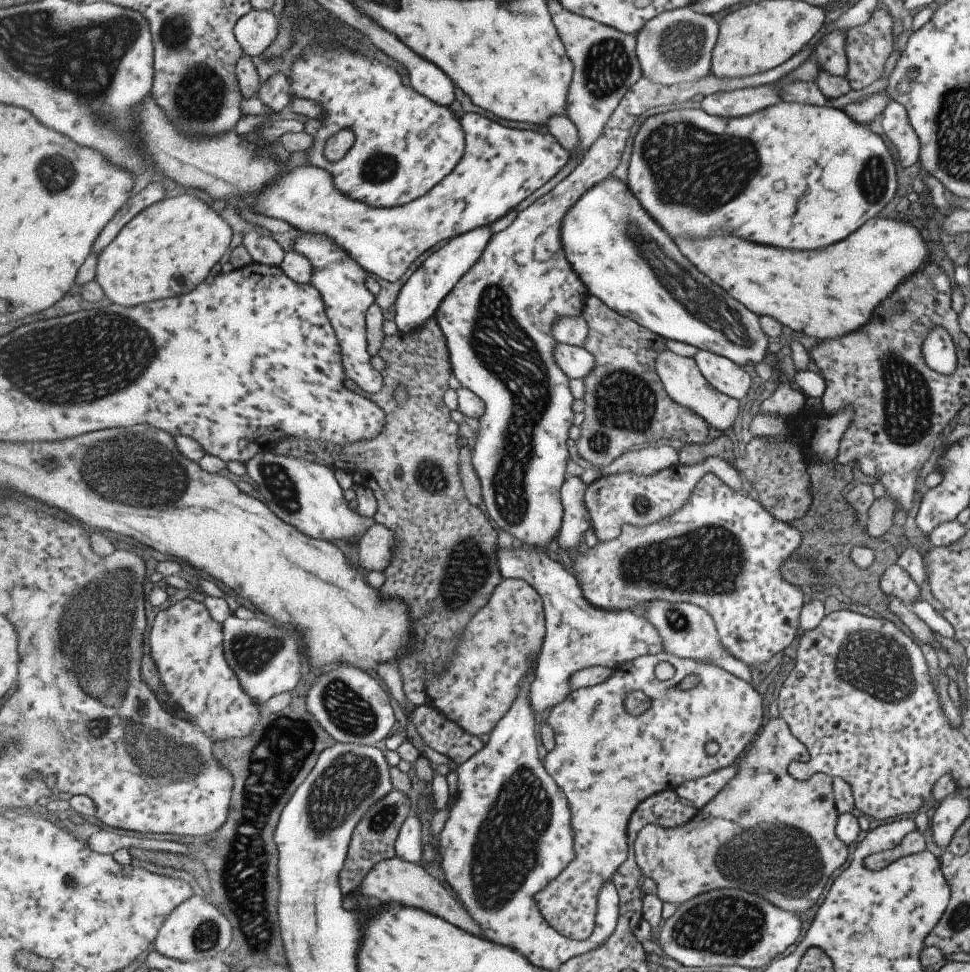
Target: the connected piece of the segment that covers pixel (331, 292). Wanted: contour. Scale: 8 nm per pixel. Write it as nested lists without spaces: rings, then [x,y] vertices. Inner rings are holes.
[[[302,233],[303,237],[297,238],[293,244],[293,250],[304,254],[311,260],[315,267],[313,283],[324,295],[327,304],[329,320],[336,330],[337,338],[342,346],[342,358],[348,378],[355,381],[359,388],[370,393],[379,393],[384,388],[384,374],[372,365],[372,354],[367,344],[367,310],[371,309],[375,302],[375,295],[367,288],[367,272],[345,252],[339,244],[335,244],[331,238],[315,233]]]

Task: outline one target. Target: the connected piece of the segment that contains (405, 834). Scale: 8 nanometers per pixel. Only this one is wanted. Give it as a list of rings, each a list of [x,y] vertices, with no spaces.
[[[411,814],[403,823],[396,851],[403,860],[412,863],[418,863],[424,858],[423,824],[417,816]]]

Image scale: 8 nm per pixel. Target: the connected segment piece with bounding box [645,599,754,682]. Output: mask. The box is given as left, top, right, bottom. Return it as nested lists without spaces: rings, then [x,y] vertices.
[[[653,599],[646,604],[646,617],[657,627],[664,638],[665,652],[698,662],[711,662],[722,669],[737,675],[743,682],[751,682],[751,670],[737,657],[724,648],[715,619],[699,605],[680,602],[672,603],[665,599]]]

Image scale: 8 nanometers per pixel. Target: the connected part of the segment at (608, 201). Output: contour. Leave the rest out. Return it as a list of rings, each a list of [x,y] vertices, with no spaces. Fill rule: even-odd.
[[[615,175],[608,176],[603,182],[596,184],[590,188],[565,214],[564,220],[561,225],[562,243],[564,246],[565,254],[572,262],[572,267],[580,275],[581,280],[588,286],[591,295],[600,298],[607,306],[612,307],[613,310],[619,311],[619,314],[632,318],[635,322],[640,323],[641,326],[647,327],[655,334],[663,336],[665,339],[678,340],[696,346],[701,351],[713,351],[715,354],[727,357],[741,366],[745,364],[757,364],[763,362],[763,354],[767,350],[767,338],[763,336],[763,331],[758,323],[758,316],[753,314],[752,311],[747,310],[741,306],[739,300],[735,300],[731,294],[727,294],[723,288],[719,288],[715,282],[711,282],[703,272],[699,272],[679,250],[679,246],[675,244],[675,240],[666,231],[660,223],[652,217],[652,214],[644,207],[643,203],[636,197],[632,188],[627,182],[622,181]]]

